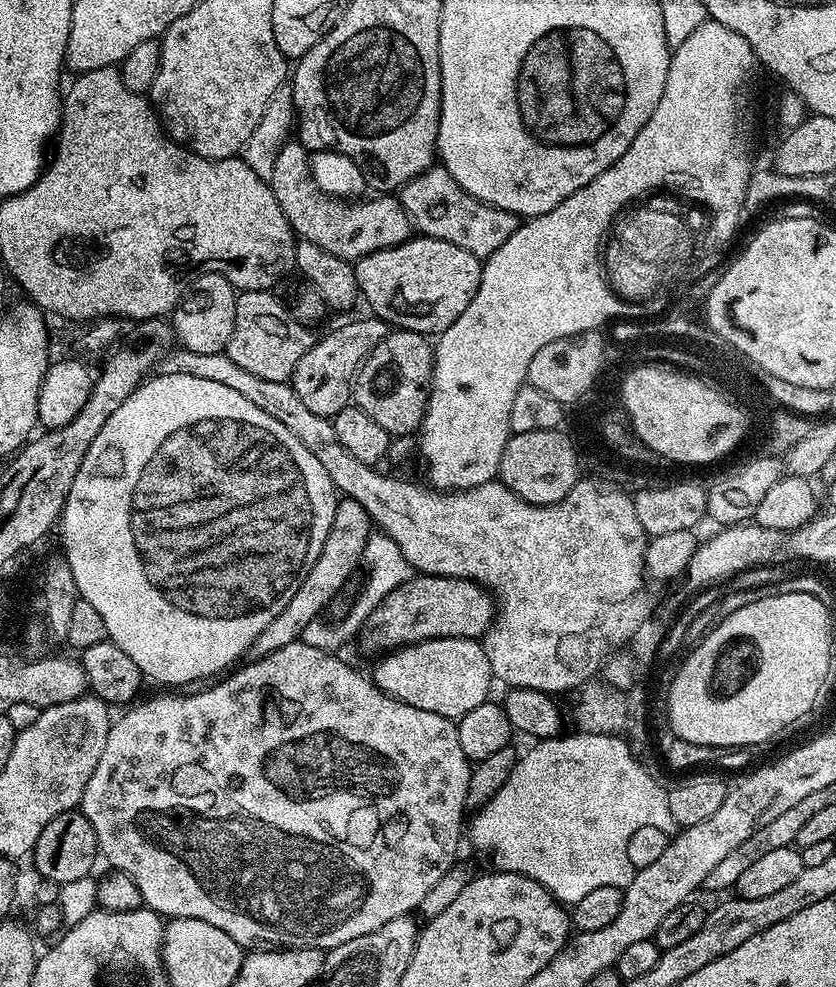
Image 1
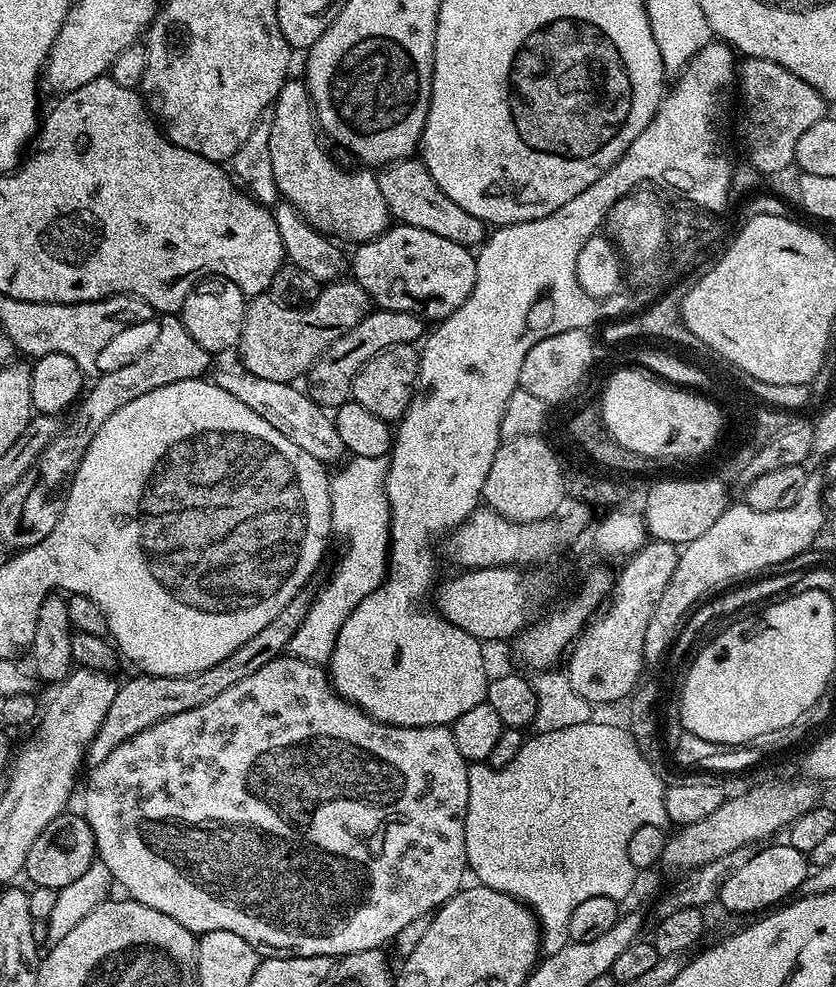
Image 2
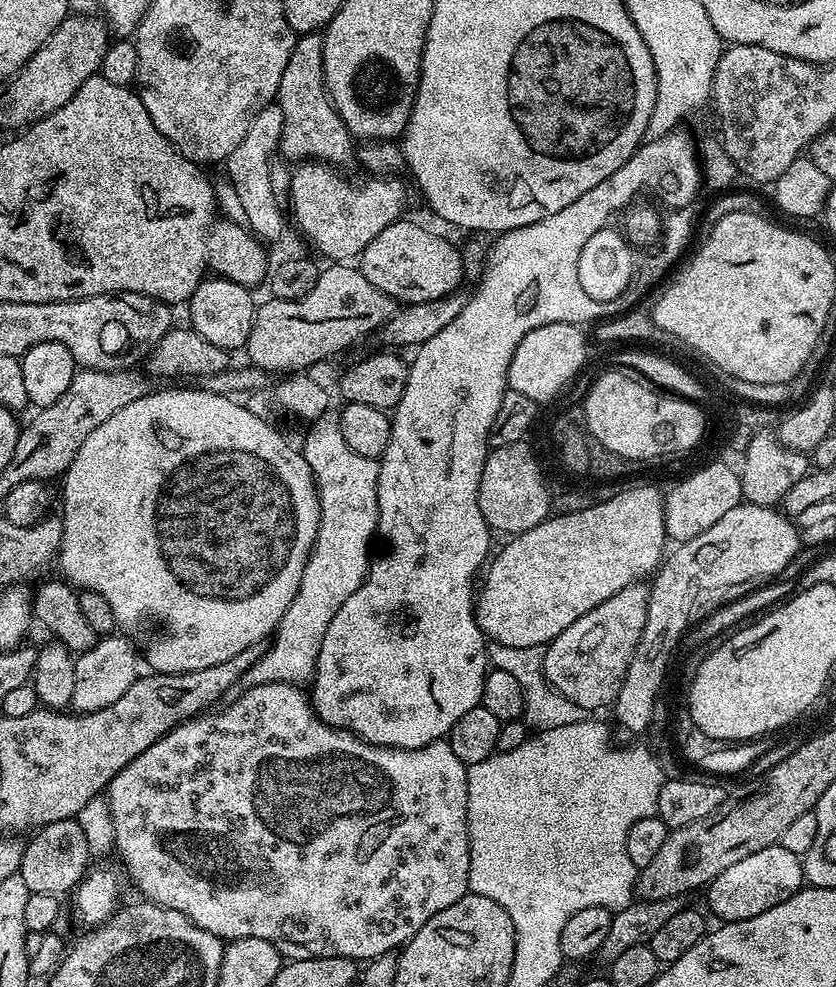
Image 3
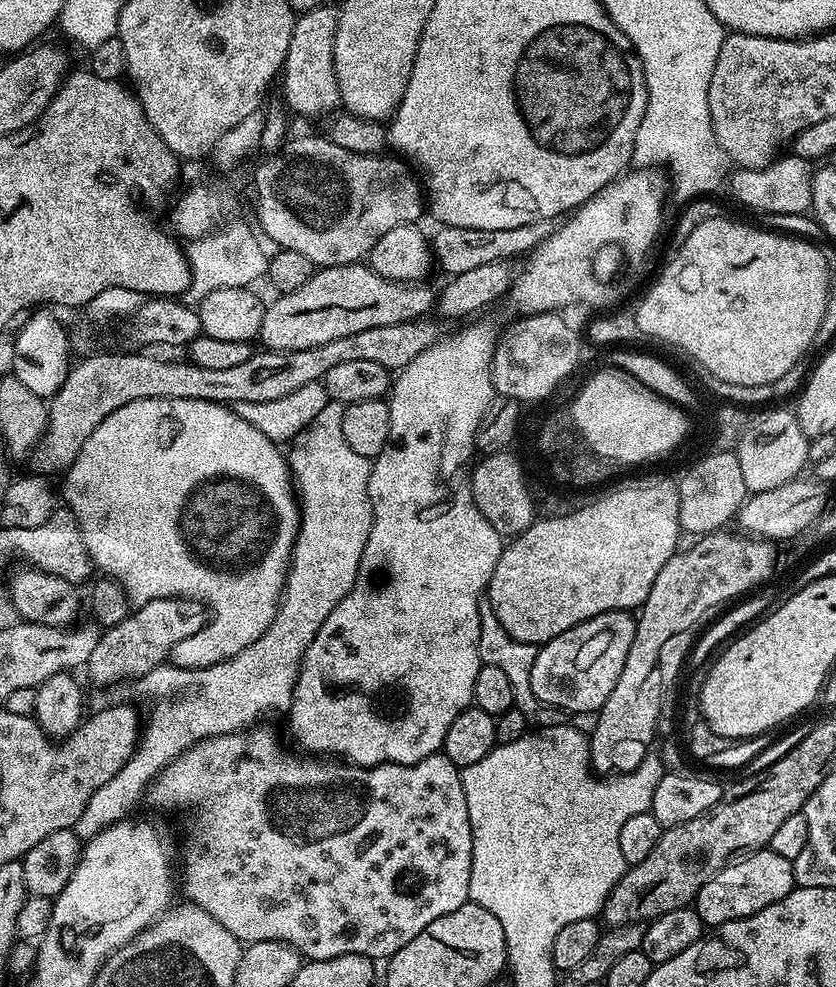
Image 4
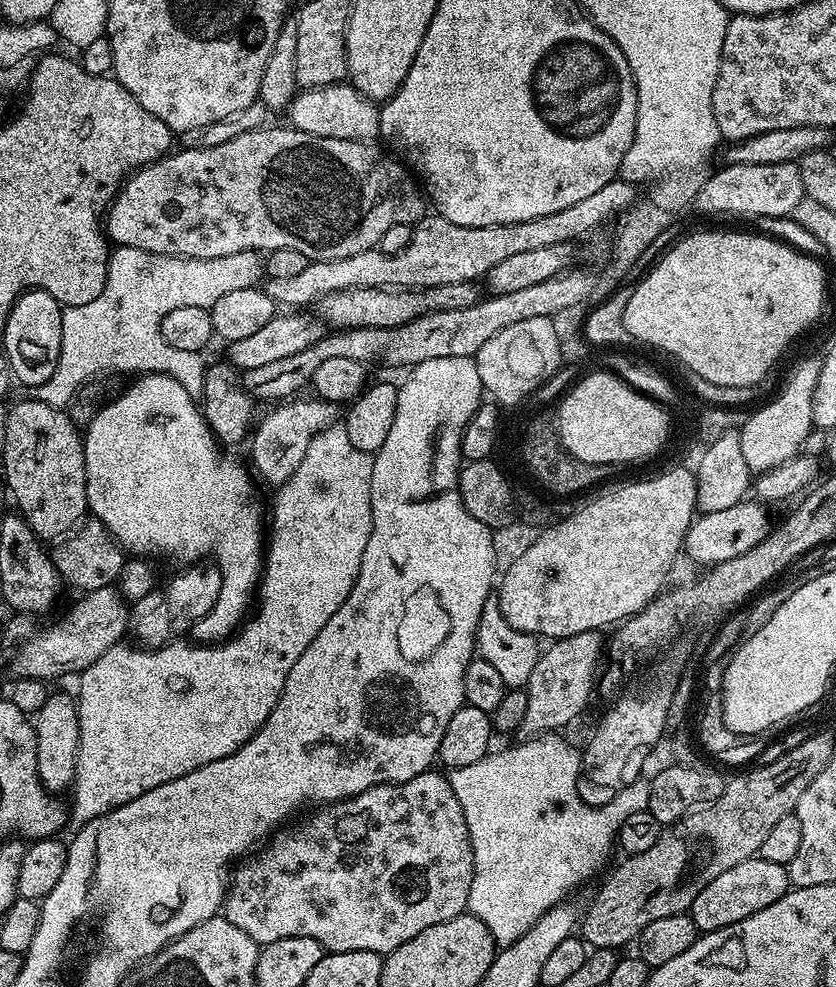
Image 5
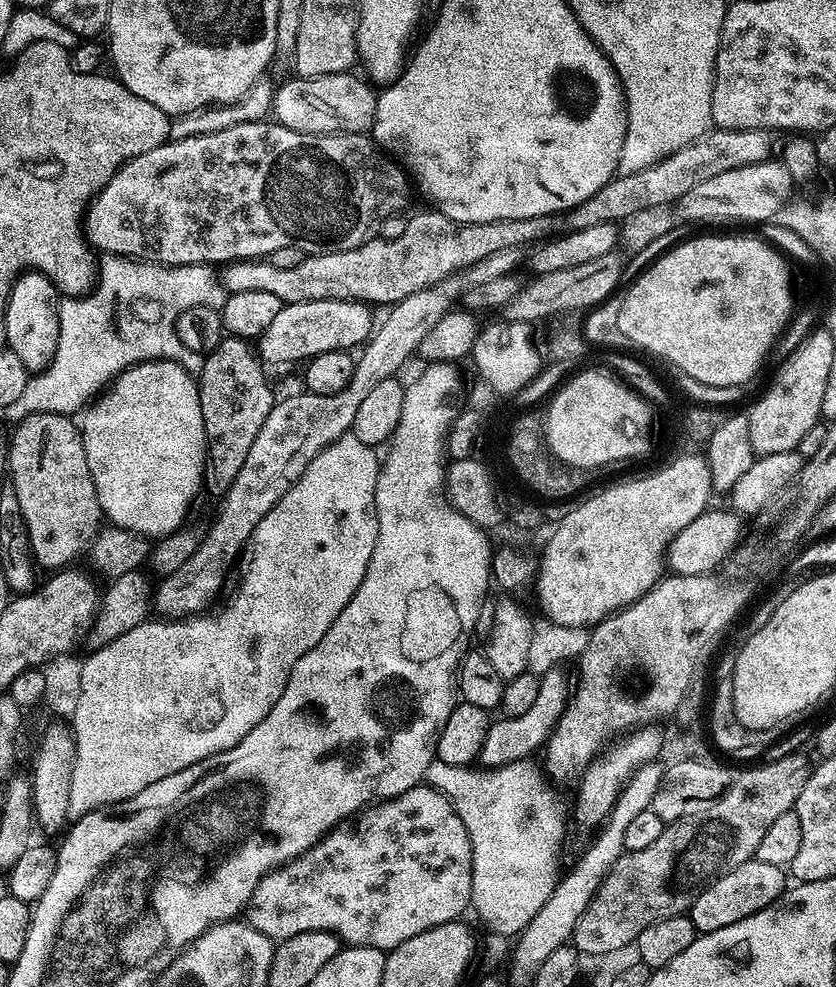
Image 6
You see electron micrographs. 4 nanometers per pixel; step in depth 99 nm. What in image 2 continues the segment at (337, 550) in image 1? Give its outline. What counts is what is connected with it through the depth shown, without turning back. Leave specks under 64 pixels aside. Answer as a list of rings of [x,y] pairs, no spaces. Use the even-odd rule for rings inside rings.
[[[305,590],[294,594],[290,602],[266,625],[263,630],[258,630],[250,642],[242,642],[230,658],[222,658],[218,666],[210,666],[210,670],[202,670],[198,674],[189,676],[149,676],[147,674],[136,674],[133,680],[121,683],[114,694],[114,706],[106,714],[98,734],[92,739],[92,745],[88,748],[86,757],[89,765],[101,764],[122,742],[132,740],[142,730],[162,722],[167,716],[182,714],[182,710],[194,710],[194,706],[202,706],[210,702],[210,698],[218,698],[230,686],[242,682],[242,678],[250,678],[250,674],[255,674],[266,666],[266,662],[274,662],[278,657],[288,652],[290,638],[294,638],[298,626],[302,626],[302,618],[312,605],[313,593]]]

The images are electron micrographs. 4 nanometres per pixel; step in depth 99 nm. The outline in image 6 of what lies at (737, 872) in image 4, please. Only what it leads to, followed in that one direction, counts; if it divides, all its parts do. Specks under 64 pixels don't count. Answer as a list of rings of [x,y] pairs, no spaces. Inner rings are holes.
[[[755,858],[730,870],[730,874],[719,876],[701,890],[691,906],[690,915],[697,933],[722,930],[722,926],[734,926],[734,922],[742,922],[742,918],[750,918],[750,914],[758,914],[758,910],[777,903],[786,891],[784,876],[786,880],[785,869],[758,862]]]

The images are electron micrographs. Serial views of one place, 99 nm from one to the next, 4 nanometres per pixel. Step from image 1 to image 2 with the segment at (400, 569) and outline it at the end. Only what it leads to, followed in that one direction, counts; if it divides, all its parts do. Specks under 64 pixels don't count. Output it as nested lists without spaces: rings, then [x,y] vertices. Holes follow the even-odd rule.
[[[352,456],[345,459],[335,471],[328,481],[332,531],[337,537],[340,535],[344,549],[340,552],[340,561],[337,562],[332,577],[325,582],[320,593],[317,591],[313,595],[310,610],[306,618],[302,618],[302,626],[298,626],[294,638],[290,638],[288,643],[288,652],[291,655],[321,666],[327,665],[332,657],[334,642],[338,642],[338,630],[342,630],[346,618],[350,618],[354,608],[368,594],[374,594],[374,590],[378,590],[378,586],[388,575],[388,549],[392,539],[392,511],[384,489],[384,480],[388,476],[388,456]]]

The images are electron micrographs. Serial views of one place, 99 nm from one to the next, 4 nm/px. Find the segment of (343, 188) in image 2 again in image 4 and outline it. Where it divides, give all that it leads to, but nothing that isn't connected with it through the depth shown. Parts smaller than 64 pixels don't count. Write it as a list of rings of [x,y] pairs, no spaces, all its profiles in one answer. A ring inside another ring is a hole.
[[[331,3],[297,15],[294,30],[290,34],[290,50],[286,50],[282,69],[282,100],[293,113],[296,111],[300,116],[327,117],[341,107],[340,91],[334,74],[334,34],[339,21],[339,11]]]

